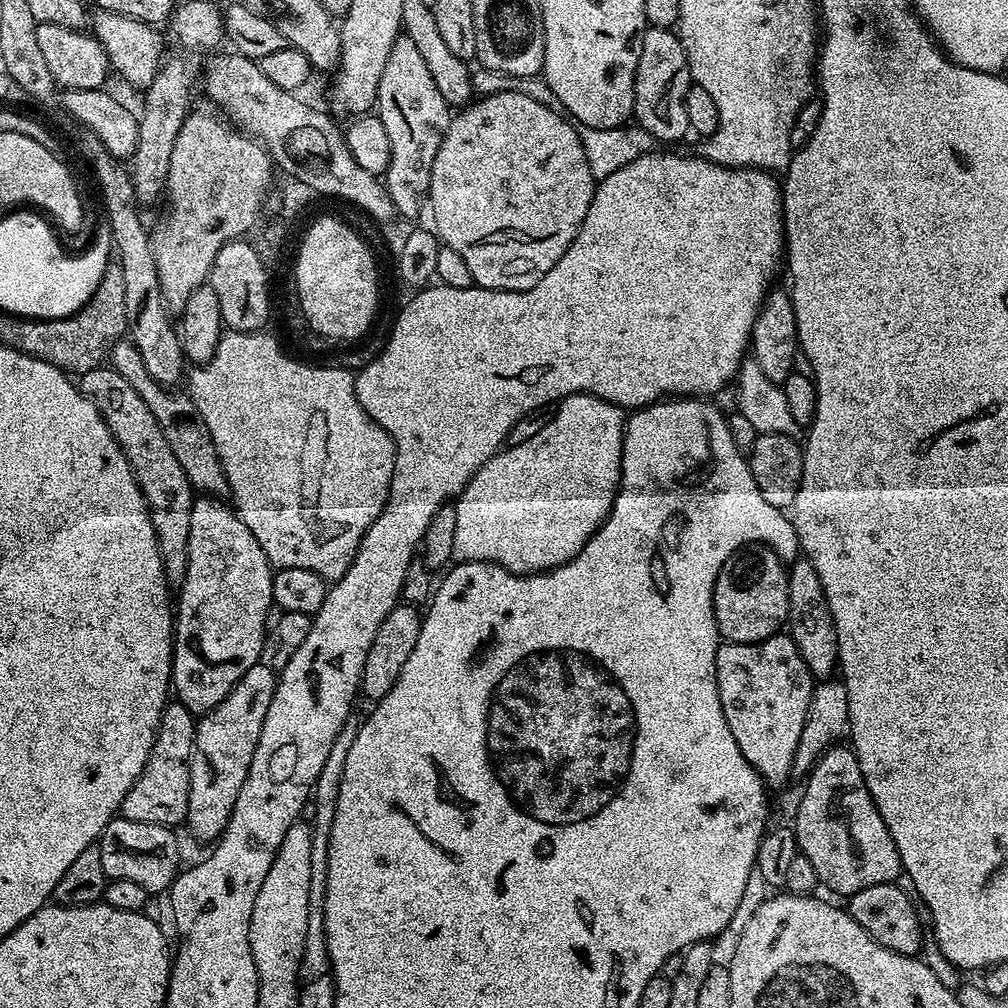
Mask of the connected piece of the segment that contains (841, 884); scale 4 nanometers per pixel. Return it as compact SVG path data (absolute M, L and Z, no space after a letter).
M833 746L821 754L820 760L808 772L804 781L804 793L800 796L800 805L796 808L796 847L799 855L810 858L814 865L814 874L818 874L820 884L830 891L837 892L841 898L853 896L858 890L866 890L866 886L891 884L902 876L902 865L898 846L894 846L894 838L890 838L890 830L886 830L886 822L882 822L882 814L878 814L878 806L874 806L874 798L870 798L870 790L866 790L866 782L862 778L862 770L858 766L858 758L851 747Z

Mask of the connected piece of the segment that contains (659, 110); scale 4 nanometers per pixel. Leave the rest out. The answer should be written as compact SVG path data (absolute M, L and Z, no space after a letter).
M649 27L642 38L634 82L634 120L653 141L680 140L689 135L686 94L693 85L686 50L672 28Z

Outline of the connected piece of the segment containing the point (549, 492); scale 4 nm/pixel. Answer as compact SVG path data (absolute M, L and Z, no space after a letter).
M576 392L559 401L554 411L534 438L508 444L491 456L456 497L458 526L454 530L454 557L457 561L490 562L520 576L548 572L573 560L610 514L620 486L625 409L597 396Z

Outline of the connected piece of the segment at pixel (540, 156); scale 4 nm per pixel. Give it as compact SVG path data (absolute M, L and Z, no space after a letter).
M499 92L477 101L453 115L442 146L434 154L427 194L432 200L434 231L443 247L462 254L466 266L470 266L473 285L521 292L535 286L566 254L582 218L586 218L586 210L590 210L598 181L590 174L577 125L557 109L517 92Z

